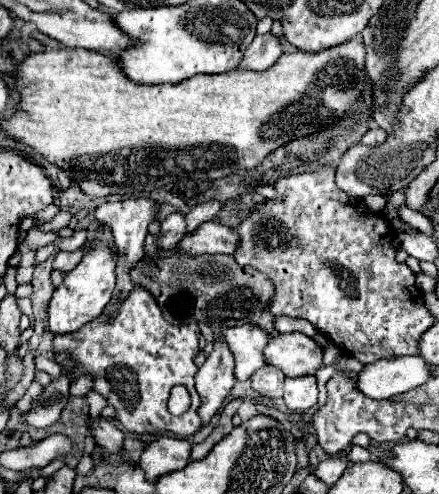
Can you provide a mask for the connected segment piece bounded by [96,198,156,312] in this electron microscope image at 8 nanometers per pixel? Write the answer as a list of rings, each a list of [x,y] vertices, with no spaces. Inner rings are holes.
[[[146,198],[106,202],[96,208],[96,218],[102,220],[112,230],[114,244],[120,254],[118,264],[116,264],[116,288],[114,288],[112,300],[108,302],[104,312],[110,312],[110,310],[114,312],[114,304],[118,304],[118,300],[122,300],[122,296],[126,296],[126,292],[130,292],[130,288],[134,288],[134,282],[130,280],[130,268],[134,268],[134,264],[144,256],[144,238],[148,234],[148,224],[154,220],[154,214],[156,214],[156,204]]]

